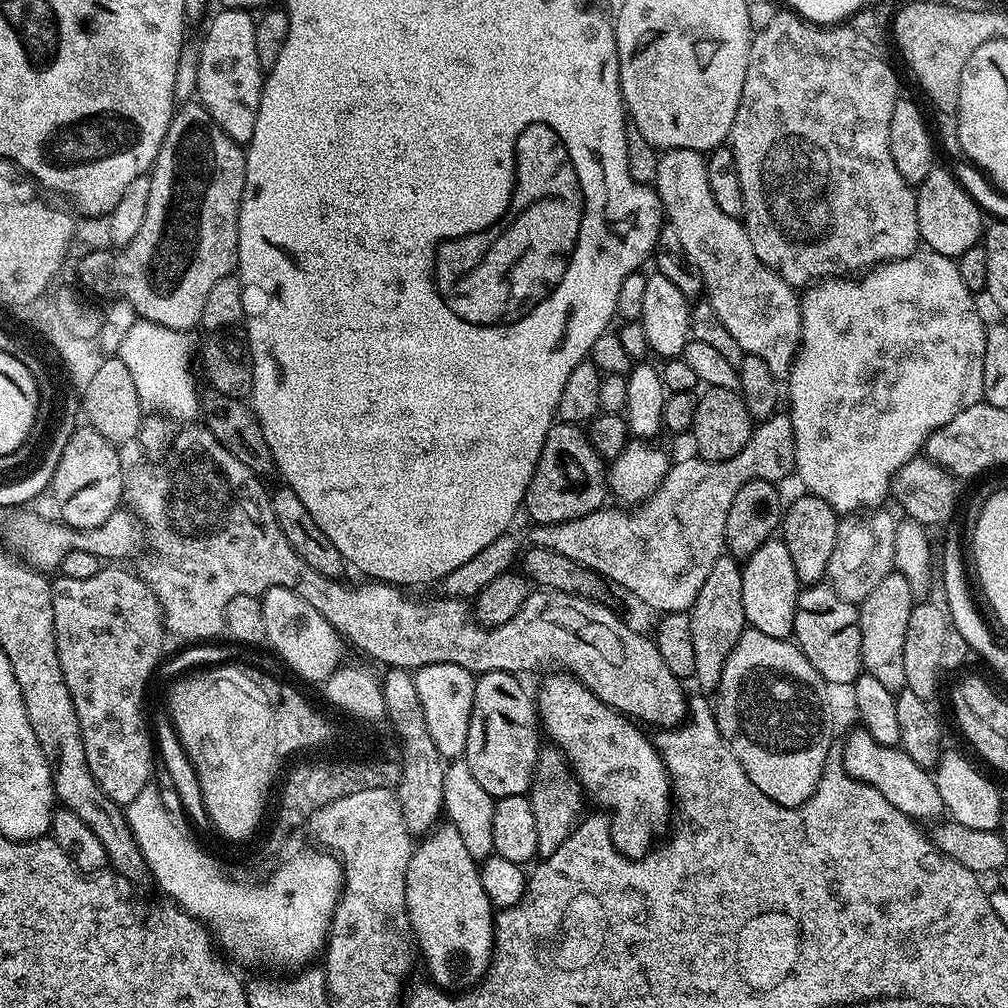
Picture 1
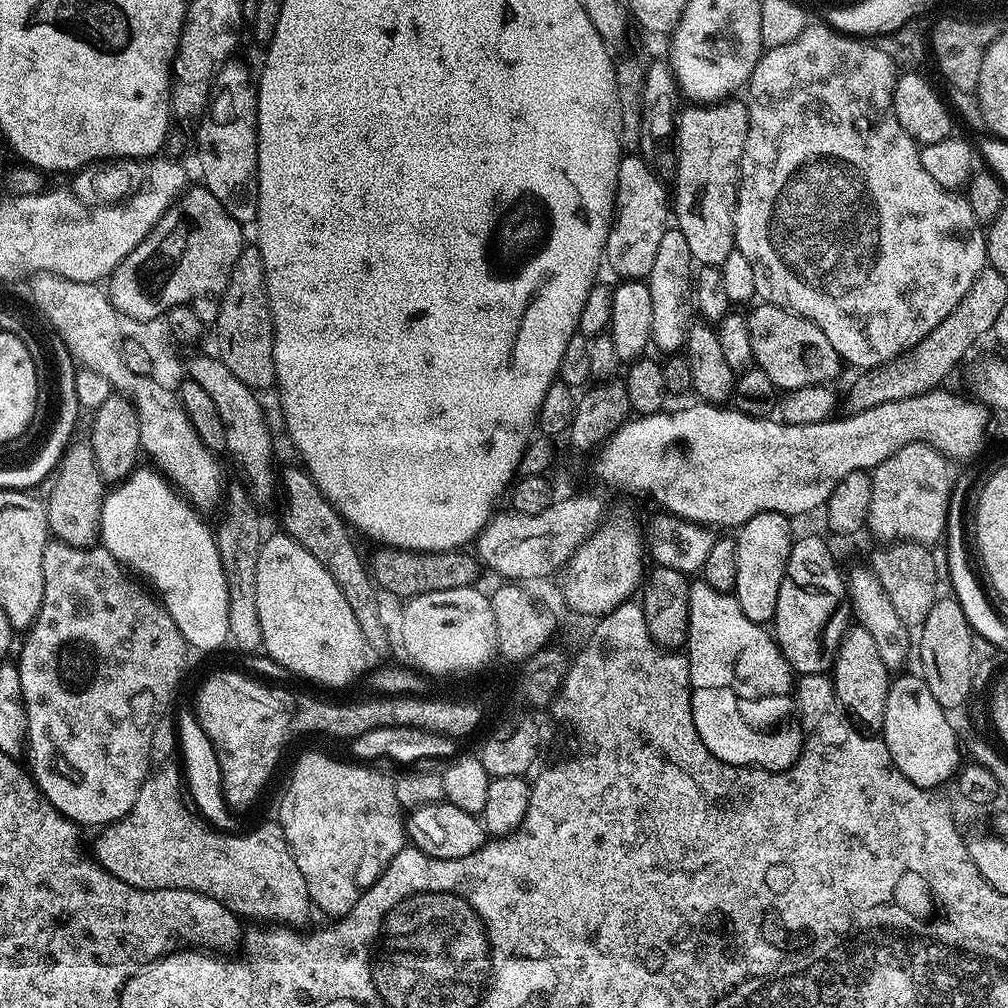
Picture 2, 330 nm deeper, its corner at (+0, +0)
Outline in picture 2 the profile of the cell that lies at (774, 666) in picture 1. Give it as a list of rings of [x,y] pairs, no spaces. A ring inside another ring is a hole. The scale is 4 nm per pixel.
[[[703,578],[696,579],[688,586],[690,630],[686,645],[693,689],[738,688],[744,697],[787,693],[793,687],[794,673],[780,653],[773,633],[767,627],[750,622],[750,618],[742,614],[742,606],[738,606],[732,592],[719,592]]]

